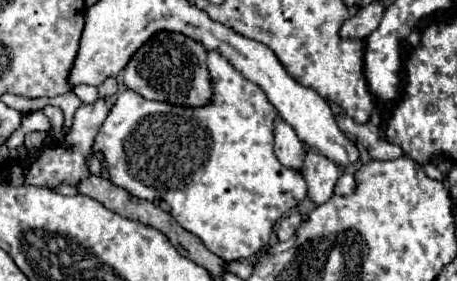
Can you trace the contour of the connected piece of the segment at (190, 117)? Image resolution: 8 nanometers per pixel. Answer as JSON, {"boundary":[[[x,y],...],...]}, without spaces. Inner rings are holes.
{"boundary":[[[211,50],[209,52],[209,58],[207,58],[207,66],[209,66],[209,74],[211,74],[211,80],[213,80],[213,92],[215,92],[215,104],[209,104],[207,108],[175,108],[171,104],[165,104],[165,102],[153,102],[153,100],[145,100],[143,96],[139,96],[137,92],[131,92],[131,90],[125,90],[119,94],[117,102],[113,104],[109,116],[107,116],[107,122],[103,124],[103,128],[99,130],[99,136],[95,138],[95,144],[93,144],[93,152],[95,154],[103,154],[105,156],[105,168],[109,172],[109,180],[115,184],[115,186],[121,186],[125,188],[131,196],[135,198],[141,198],[141,200],[165,200],[169,206],[171,206],[171,216],[177,220],[177,224],[181,228],[185,228],[187,232],[195,234],[209,252],[217,254],[219,258],[223,258],[225,262],[231,262],[231,260],[241,260],[241,258],[251,258],[255,256],[263,246],[267,246],[269,238],[271,238],[271,232],[273,232],[273,226],[275,222],[287,214],[291,208],[295,208],[305,196],[307,196],[307,182],[305,178],[301,176],[301,172],[295,172],[293,168],[287,168],[283,164],[279,164],[279,160],[275,158],[273,154],[273,120],[277,116],[273,104],[267,100],[265,92],[251,80],[247,80],[241,72],[237,72],[229,60],[225,56],[221,56],[217,50]],[[181,116],[183,116],[183,156],[181,156]]]}

